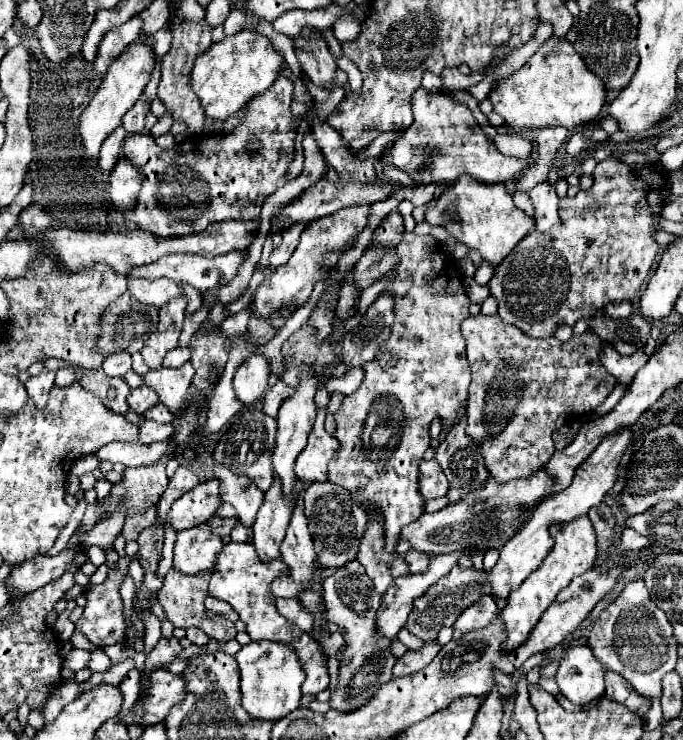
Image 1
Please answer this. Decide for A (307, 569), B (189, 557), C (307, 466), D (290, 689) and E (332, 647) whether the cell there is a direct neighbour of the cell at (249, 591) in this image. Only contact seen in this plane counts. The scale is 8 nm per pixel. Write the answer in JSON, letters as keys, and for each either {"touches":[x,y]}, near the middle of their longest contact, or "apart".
{"A":{"touches":[286,565]},"B":{"touches":[216,559]},"C":"apart","D":{"touches":[294,651]},"E":{"touches":[327,664]}}

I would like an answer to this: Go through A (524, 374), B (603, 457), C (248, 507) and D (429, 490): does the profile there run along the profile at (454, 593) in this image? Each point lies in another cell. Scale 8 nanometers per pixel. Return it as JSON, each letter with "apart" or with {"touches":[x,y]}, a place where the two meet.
{"A":"apart","B":{"touches":[488,583]},"C":"apart","D":"apart"}

